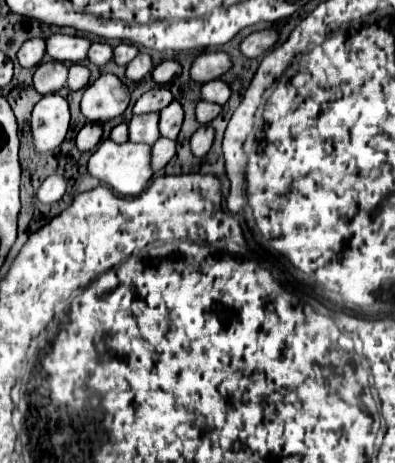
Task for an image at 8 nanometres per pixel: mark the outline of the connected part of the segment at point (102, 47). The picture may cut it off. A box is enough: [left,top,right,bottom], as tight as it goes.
[88,43,112,67]

